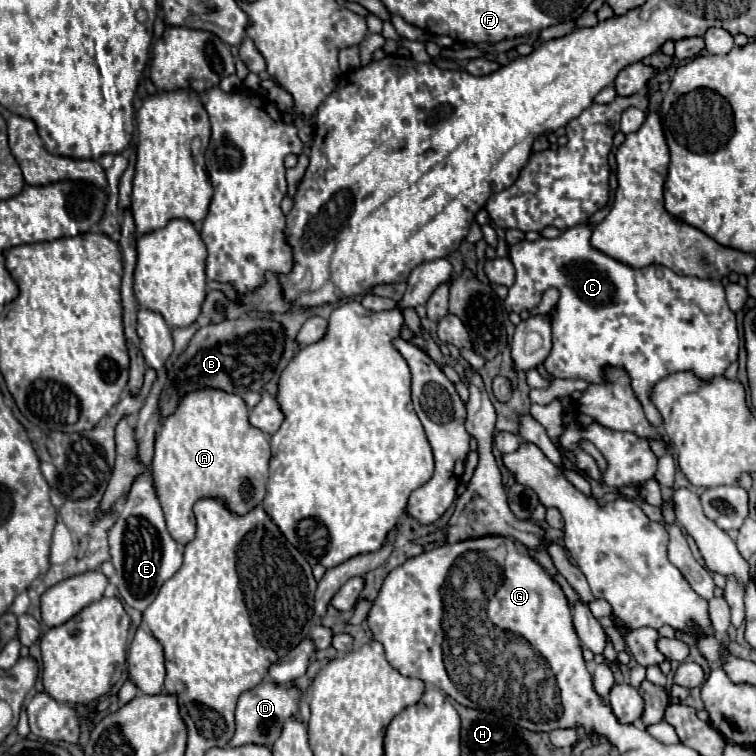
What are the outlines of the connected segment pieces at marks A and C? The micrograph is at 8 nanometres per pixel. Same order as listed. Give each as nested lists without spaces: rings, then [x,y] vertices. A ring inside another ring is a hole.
[[[198,388],[184,394],[176,412],[162,422],[156,434],[150,466],[170,536],[178,544],[188,544],[194,538],[192,506],[200,498],[220,498],[236,514],[260,506],[266,494],[268,462],[270,440],[248,422],[248,406],[240,396],[216,388]]]
[[[578,224],[578,226],[574,226],[574,228],[564,230],[564,234],[558,236],[558,238],[540,238],[540,240],[536,240],[536,242],[522,240],[522,242],[514,244],[514,246],[510,248],[510,260],[512,260],[514,268],[516,268],[516,282],[514,282],[514,286],[508,290],[508,296],[506,296],[506,300],[504,300],[504,308],[506,308],[508,312],[532,310],[532,308],[540,302],[540,298],[542,298],[542,294],[544,294],[546,288],[550,288],[550,286],[558,288],[558,290],[560,290],[560,300],[558,300],[558,304],[556,304],[556,314],[552,316],[552,352],[550,352],[550,356],[548,356],[546,362],[544,362],[546,370],[548,370],[554,378],[570,378],[570,380],[582,378],[582,380],[598,382],[598,380],[602,380],[602,368],[606,368],[606,364],[626,368],[626,370],[630,372],[630,378],[632,378],[632,388],[634,388],[638,400],[640,400],[642,406],[644,406],[644,412],[646,412],[646,416],[648,416],[648,422],[650,422],[654,428],[660,428],[660,426],[662,426],[662,416],[660,416],[658,408],[656,408],[656,406],[652,404],[652,400],[650,400],[652,388],[654,388],[656,382],[660,382],[662,378],[666,378],[666,376],[670,376],[670,374],[674,374],[674,372],[684,372],[684,370],[694,372],[700,380],[712,380],[714,376],[724,374],[724,370],[726,370],[732,362],[738,360],[738,330],[736,330],[734,312],[732,312],[732,310],[728,308],[728,304],[726,304],[724,286],[722,286],[720,280],[700,280],[700,278],[690,278],[690,276],[678,276],[678,274],[674,274],[672,270],[668,270],[666,266],[654,266],[654,264],[644,266],[644,268],[632,268],[632,266],[628,266],[628,264],[622,264],[622,262],[618,262],[618,260],[614,260],[614,258],[608,258],[606,254],[594,250],[594,248],[590,246],[590,234],[592,234],[592,230],[590,230],[588,224]]]

